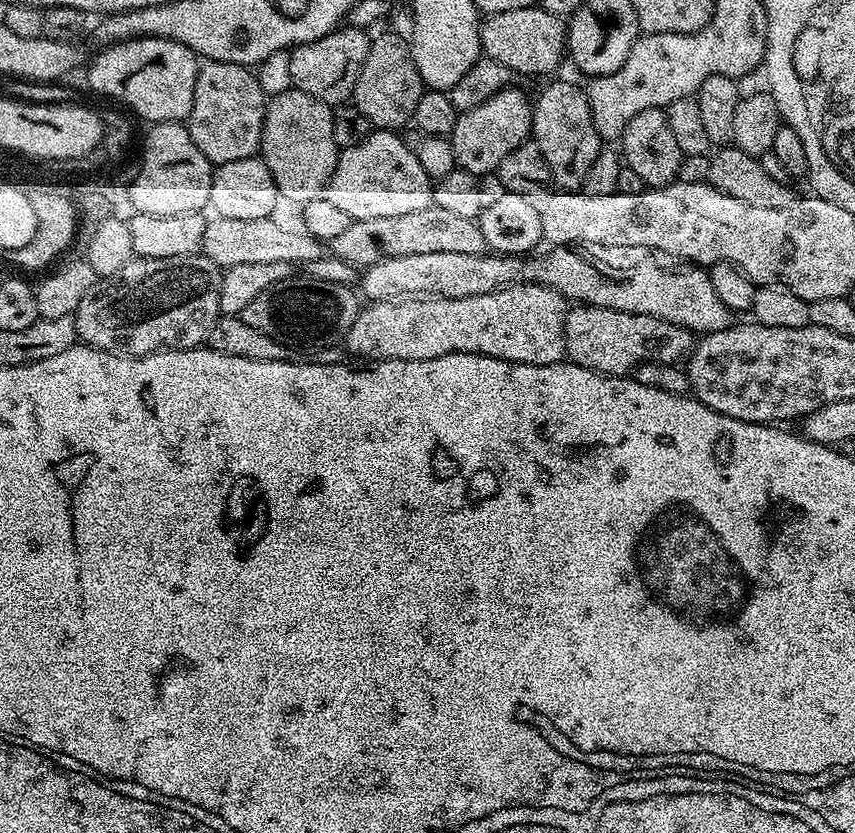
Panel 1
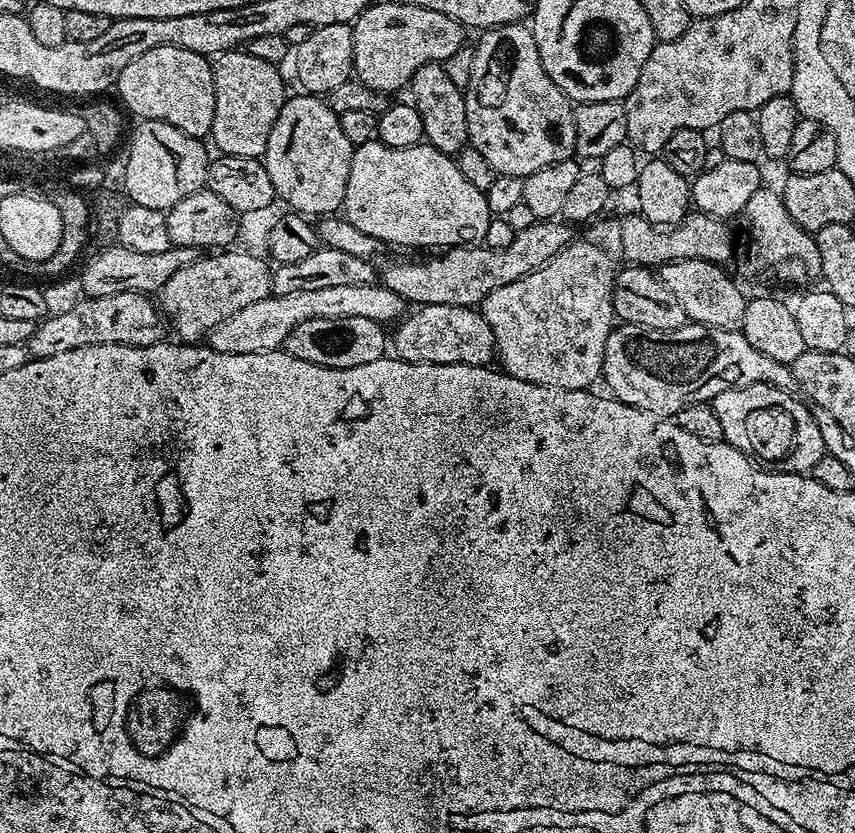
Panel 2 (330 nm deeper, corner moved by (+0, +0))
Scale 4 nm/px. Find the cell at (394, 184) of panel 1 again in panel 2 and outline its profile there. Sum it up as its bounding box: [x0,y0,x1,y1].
[342,139,494,250]

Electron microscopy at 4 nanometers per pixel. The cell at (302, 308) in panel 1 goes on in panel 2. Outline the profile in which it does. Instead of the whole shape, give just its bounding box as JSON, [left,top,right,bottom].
[282,318,386,368]

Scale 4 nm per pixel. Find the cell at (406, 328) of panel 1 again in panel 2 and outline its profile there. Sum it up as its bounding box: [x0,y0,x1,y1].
[478,239,618,390]

